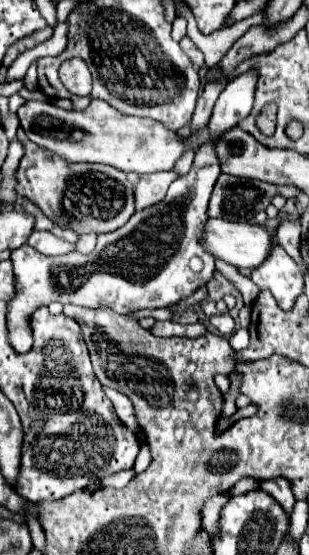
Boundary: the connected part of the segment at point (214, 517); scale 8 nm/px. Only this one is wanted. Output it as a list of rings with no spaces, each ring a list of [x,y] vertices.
[[[226,492],[212,497],[204,503],[201,511],[202,526],[211,535],[211,538],[213,535],[219,534],[218,518],[220,517],[221,506],[226,500],[229,500],[229,497],[229,492]]]

